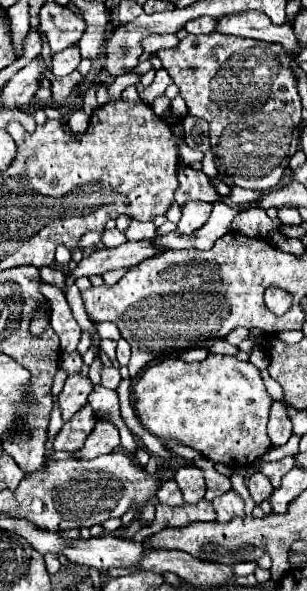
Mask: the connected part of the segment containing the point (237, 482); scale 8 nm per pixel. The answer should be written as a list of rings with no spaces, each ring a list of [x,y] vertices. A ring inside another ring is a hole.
[[[233,472],[230,476],[230,480],[232,483],[232,489],[235,490],[244,500],[244,510],[246,516],[252,516],[252,512],[254,507],[256,507],[256,503],[254,503],[254,500],[252,499],[248,488],[245,484],[244,476]]]

